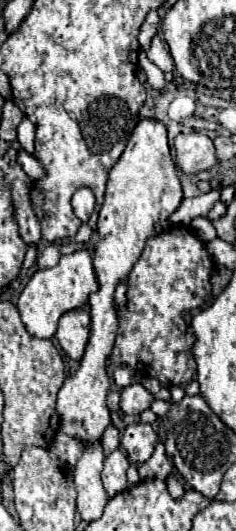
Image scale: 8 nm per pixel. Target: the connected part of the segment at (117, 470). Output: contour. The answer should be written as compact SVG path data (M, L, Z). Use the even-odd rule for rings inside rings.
M121 450L111 452L104 459L104 468L101 473L101 479L107 494L113 498L115 494L123 492L127 488L127 478L125 472L129 468L129 460Z

